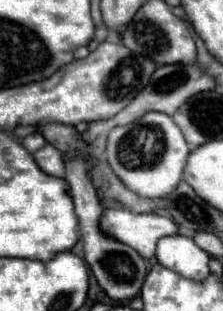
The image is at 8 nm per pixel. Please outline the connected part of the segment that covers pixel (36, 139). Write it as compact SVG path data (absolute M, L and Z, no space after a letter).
M34 131L34 133L30 133L28 137L22 139L22 145L24 145L30 153L36 153L38 149L42 149L42 147L46 145L46 141L44 141L44 137L42 137L38 131Z

